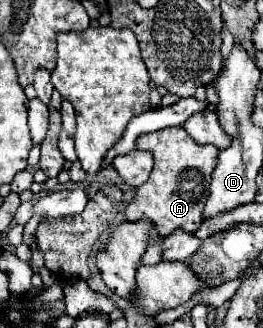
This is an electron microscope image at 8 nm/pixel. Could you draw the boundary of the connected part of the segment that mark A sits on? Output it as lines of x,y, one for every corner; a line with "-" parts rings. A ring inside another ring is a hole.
171,127
171,129
161,129
155,133
145,133
143,137
137,139
137,149
139,151
149,151
153,155
153,171
151,177
135,191
135,197
131,199
131,203
125,209
125,219
127,221
139,221
139,219
149,219
157,233
161,237
171,235
175,229
183,229
187,233
193,233
195,229
199,229
201,221
203,221
203,205
207,201
207,185
211,183
211,173
215,167
215,157
217,157
217,149
211,145
195,145
191,141
191,137
187,137
187,133
183,133
181,127

